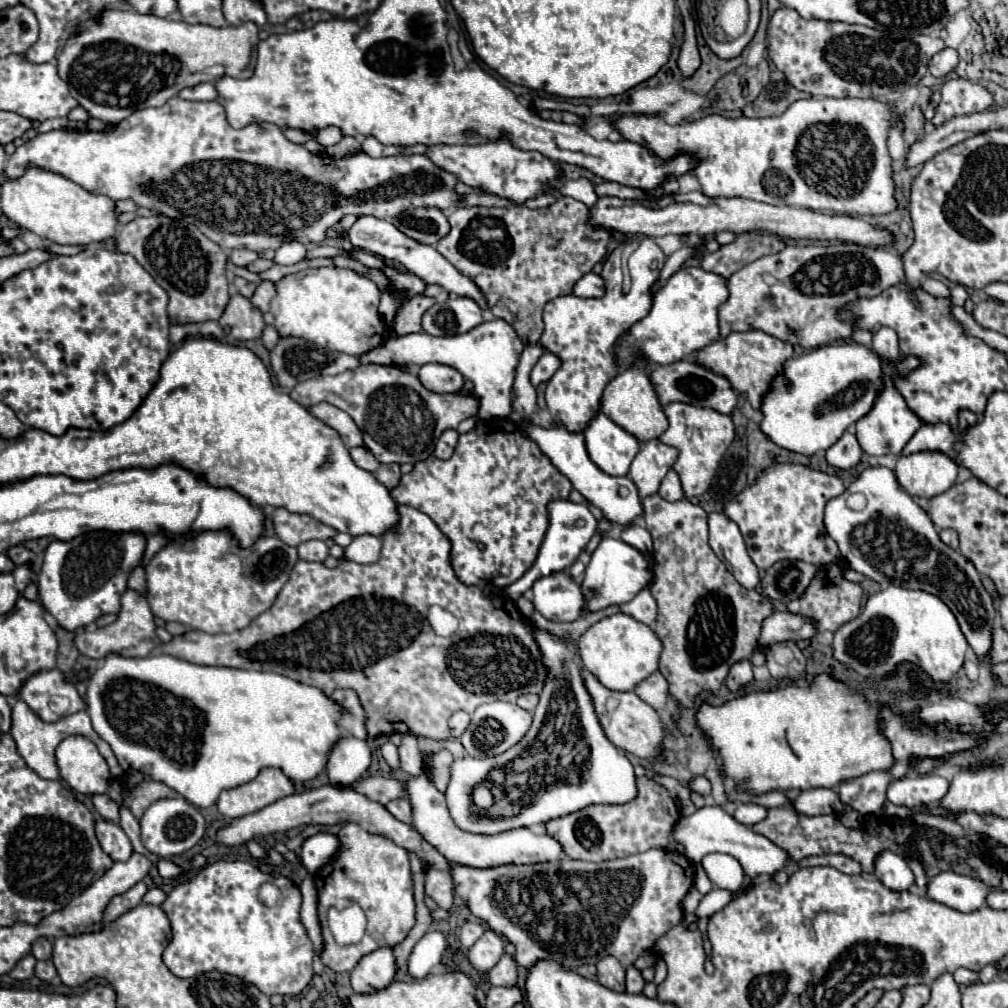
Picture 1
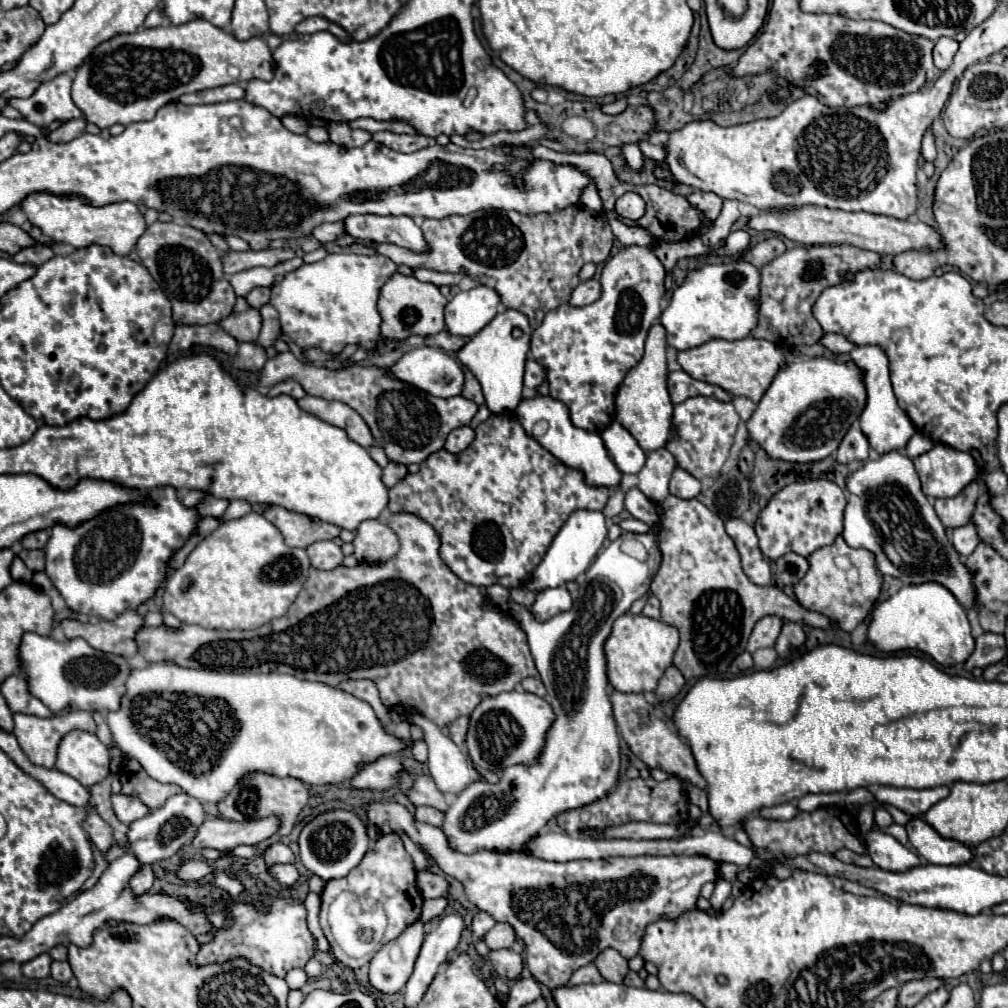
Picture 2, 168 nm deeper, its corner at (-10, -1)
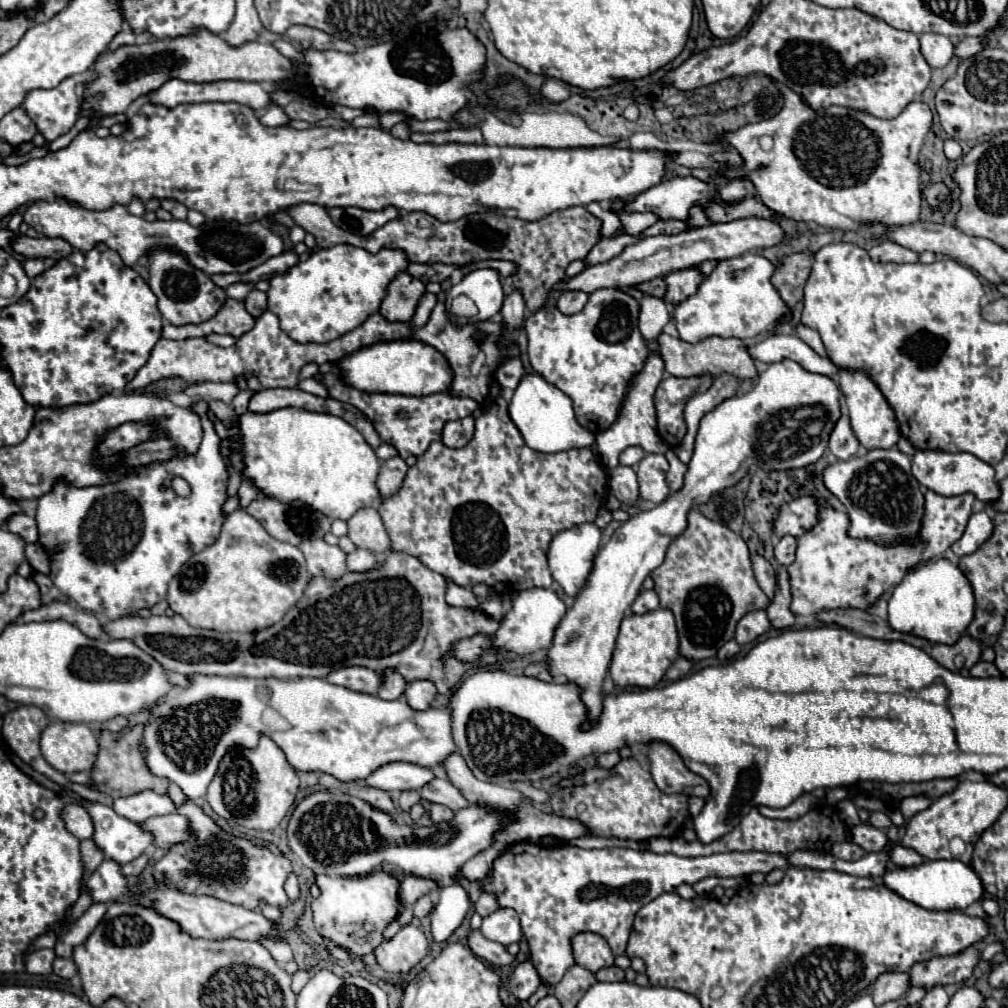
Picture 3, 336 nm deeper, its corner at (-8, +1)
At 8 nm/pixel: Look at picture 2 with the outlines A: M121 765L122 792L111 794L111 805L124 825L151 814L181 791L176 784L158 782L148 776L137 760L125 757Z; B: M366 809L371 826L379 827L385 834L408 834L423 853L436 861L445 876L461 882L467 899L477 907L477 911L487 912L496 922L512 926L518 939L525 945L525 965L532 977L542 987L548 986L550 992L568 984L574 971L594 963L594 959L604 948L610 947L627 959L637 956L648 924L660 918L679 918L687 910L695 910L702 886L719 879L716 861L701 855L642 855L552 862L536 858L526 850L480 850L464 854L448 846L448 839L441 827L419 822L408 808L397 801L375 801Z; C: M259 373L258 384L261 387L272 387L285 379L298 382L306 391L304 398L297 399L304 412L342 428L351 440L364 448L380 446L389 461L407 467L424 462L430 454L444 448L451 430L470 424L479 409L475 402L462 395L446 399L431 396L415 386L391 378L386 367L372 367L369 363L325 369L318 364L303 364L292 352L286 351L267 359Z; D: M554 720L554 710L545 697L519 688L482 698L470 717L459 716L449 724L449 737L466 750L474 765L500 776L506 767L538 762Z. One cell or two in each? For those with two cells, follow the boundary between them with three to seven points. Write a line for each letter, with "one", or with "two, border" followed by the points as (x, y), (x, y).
A: two, border (120, 793), (135, 795), (152, 811)
B: one
C: two, border (306, 394), (326, 399), (336, 399), (347, 403), (369, 427), (369, 432), (375, 444)
D: two, border (469, 717), (464, 741), (466, 749)

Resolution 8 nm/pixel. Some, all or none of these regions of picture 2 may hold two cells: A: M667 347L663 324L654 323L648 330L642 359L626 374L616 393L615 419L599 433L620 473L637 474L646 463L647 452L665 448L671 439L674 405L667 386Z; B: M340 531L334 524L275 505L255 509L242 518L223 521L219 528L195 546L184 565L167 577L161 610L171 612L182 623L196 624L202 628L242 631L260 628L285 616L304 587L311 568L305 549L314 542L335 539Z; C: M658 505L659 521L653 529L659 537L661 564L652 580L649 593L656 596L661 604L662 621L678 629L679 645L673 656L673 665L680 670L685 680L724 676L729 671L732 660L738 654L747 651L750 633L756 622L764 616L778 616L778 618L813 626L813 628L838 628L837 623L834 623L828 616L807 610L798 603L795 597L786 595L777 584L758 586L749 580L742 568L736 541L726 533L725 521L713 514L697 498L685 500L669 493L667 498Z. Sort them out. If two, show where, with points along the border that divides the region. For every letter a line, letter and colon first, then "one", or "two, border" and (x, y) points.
A: two, border (615, 418), (632, 436), (646, 453)
B: two, border (260, 510), (281, 533), (286, 544), (304, 549)
C: one

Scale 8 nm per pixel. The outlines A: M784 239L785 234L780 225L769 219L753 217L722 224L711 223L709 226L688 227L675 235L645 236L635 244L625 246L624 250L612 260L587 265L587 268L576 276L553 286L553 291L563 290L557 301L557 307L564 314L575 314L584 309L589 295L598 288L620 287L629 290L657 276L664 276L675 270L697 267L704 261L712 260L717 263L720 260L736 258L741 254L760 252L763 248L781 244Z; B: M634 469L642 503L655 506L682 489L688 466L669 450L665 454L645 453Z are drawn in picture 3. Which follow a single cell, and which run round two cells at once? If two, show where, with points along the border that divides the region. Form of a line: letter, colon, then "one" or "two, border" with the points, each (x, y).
A: two, border (563, 291), (567, 289), (581, 289), (589, 294)
B: two, border (665, 454), (668, 468), (664, 479), (671, 492)

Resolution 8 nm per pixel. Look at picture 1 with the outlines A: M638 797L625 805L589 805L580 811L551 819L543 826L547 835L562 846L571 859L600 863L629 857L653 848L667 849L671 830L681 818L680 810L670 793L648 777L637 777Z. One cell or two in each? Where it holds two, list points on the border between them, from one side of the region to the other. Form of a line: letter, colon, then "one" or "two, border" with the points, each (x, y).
A: one

